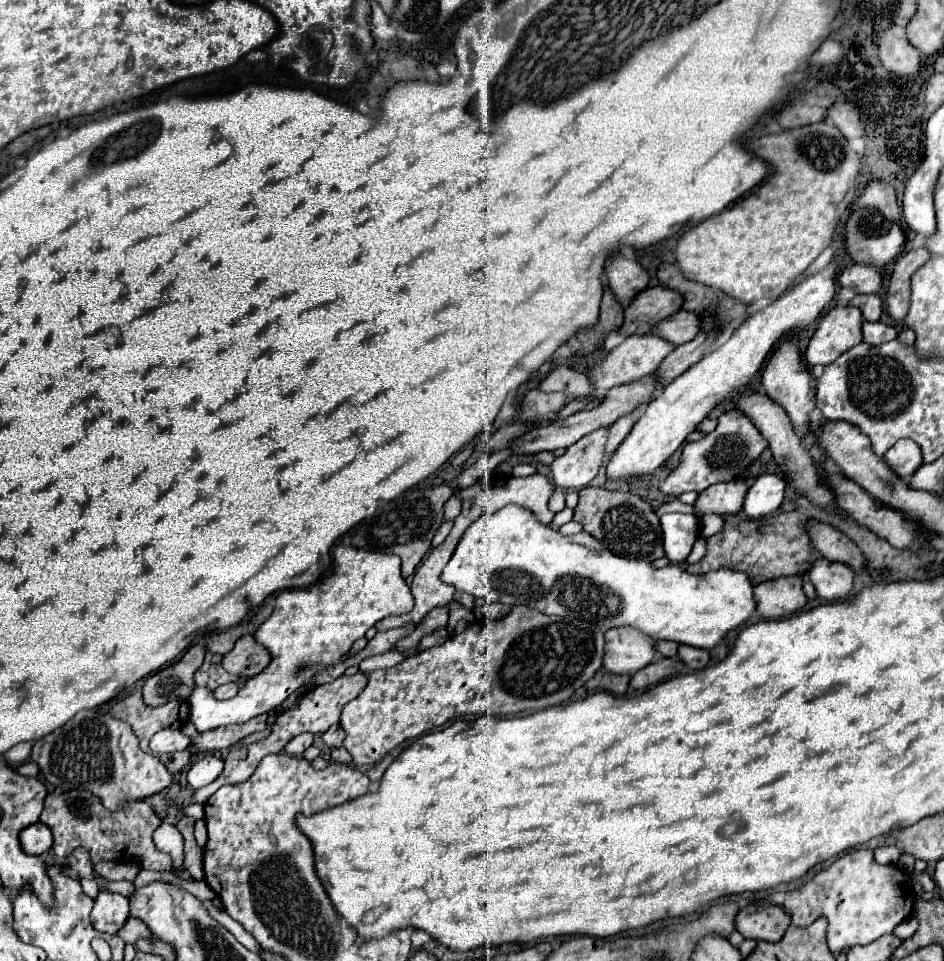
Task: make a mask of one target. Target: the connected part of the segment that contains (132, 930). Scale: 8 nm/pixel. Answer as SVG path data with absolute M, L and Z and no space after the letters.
M129 918L127 922L125 922L125 926L117 932L125 942L131 942L131 944L135 944L139 938L147 938L149 936L149 928L141 922L141 920L137 920L137 918Z

